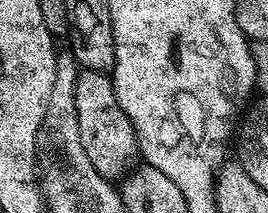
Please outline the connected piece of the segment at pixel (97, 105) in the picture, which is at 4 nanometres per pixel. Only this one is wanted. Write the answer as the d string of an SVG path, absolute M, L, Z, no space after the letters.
M81 69L74 84L74 108L78 108L78 128L82 136L82 148L86 148L90 164L98 168L103 178L119 179L125 173L124 168L131 160L132 153L134 155L137 153L138 143L126 112L122 112L122 104L118 104L118 96L114 92L111 77L102 70Z

